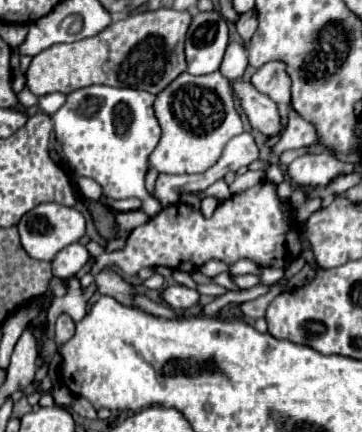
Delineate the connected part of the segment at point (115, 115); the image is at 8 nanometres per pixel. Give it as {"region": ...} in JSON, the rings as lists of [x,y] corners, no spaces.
{"region":[[[89,85],[83,89],[71,91],[67,95],[65,105],[51,117],[55,125],[53,127],[55,137],[63,147],[62,161],[65,167],[70,169],[72,176],[95,179],[101,185],[105,199],[127,199],[127,197],[141,199],[143,211],[149,217],[155,217],[161,211],[161,205],[145,189],[145,173],[149,169],[147,157],[151,155],[151,149],[155,149],[161,137],[159,123],[155,121],[155,115],[153,115],[153,101],[155,101],[155,95],[147,91],[137,91],[127,87]]]}

